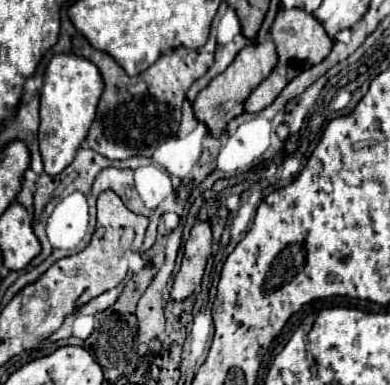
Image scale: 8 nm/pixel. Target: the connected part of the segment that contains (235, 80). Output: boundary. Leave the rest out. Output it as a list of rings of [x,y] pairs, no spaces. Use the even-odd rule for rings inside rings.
[[[267,39],[265,43],[257,43],[257,45],[247,45],[241,49],[241,53],[237,55],[237,59],[221,73],[217,75],[203,91],[199,91],[195,103],[193,103],[193,111],[195,117],[199,121],[203,121],[209,129],[209,133],[213,137],[221,137],[221,133],[225,131],[227,123],[241,115],[245,109],[245,99],[251,95],[251,91],[269,77],[269,73],[273,71],[273,67],[277,65],[277,49],[275,43],[271,39]]]

